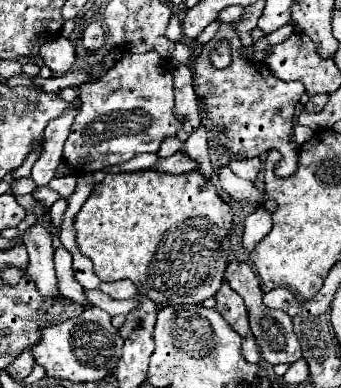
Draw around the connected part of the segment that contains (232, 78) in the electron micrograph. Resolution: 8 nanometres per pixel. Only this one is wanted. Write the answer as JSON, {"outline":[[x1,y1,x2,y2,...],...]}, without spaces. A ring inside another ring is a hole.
{"outline":[[220,23,216,37,200,49,200,55,192,63,196,95,200,95,204,101,204,111,208,113,212,125,210,129,216,131,214,149,218,153,230,155,232,159,258,157,270,149,278,149,284,157,284,167,278,169,278,175,290,177,298,167,298,147,292,141,292,129,294,129,294,111,300,101,300,95,304,93,304,87,298,81,286,83,276,79,266,67,266,63,244,59,240,55,240,47,242,43,234,27,230,23],[220,39,228,39,232,45,232,65,224,71,212,67,208,59,210,51,216,47]]}

